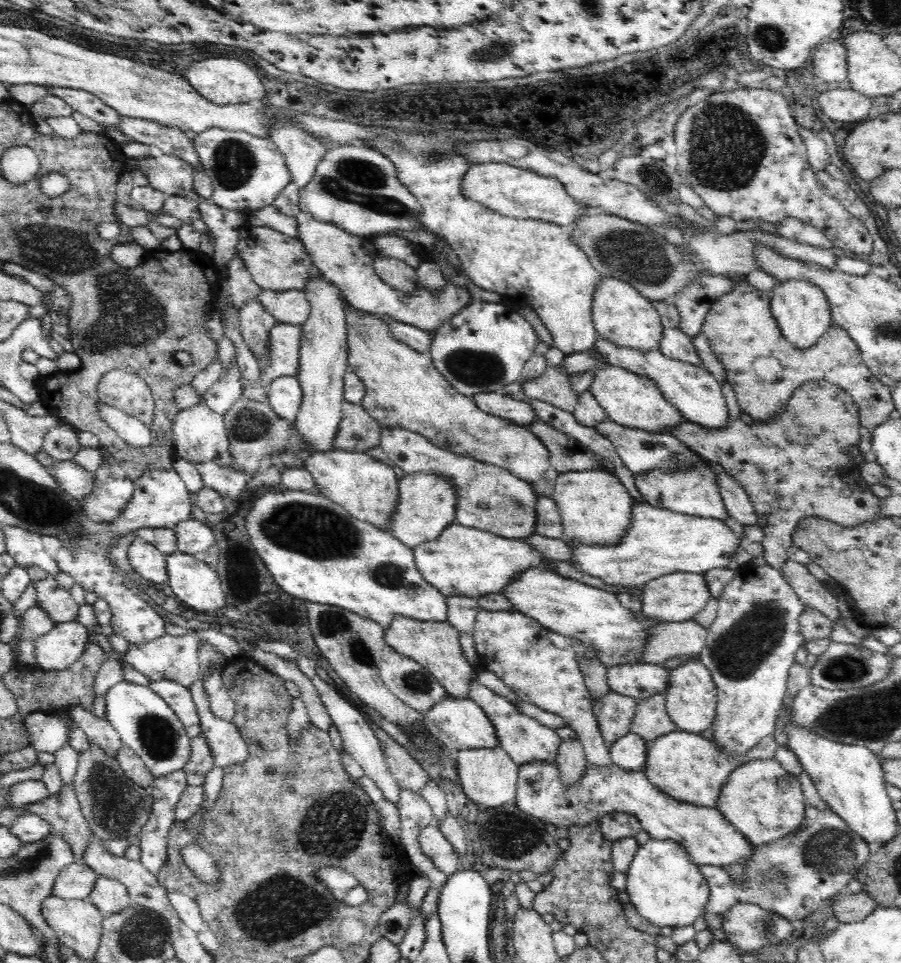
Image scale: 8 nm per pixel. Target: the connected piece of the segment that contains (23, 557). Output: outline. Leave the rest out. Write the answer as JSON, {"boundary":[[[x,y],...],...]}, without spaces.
{"boundary":[[[2,527],[2,530],[5,532],[6,551],[12,555],[16,565],[26,568],[36,564],[48,575],[56,577],[61,574],[55,558],[45,551],[42,536],[17,527]]]}

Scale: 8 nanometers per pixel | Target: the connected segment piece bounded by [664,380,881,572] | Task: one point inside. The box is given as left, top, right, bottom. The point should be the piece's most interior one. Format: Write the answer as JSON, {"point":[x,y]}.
{"point":[798,465]}

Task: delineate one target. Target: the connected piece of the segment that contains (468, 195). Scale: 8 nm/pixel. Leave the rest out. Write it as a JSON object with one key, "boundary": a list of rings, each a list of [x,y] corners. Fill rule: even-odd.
{"boundary":[[[509,164],[470,165],[461,176],[460,190],[466,200],[473,200],[500,216],[518,220],[543,220],[563,228],[580,215],[601,212],[599,209],[590,211],[574,202],[555,178],[538,176],[529,170],[522,170]]]}

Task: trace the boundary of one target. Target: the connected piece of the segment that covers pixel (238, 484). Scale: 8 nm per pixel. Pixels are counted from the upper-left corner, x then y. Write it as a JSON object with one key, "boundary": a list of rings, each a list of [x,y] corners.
{"boundary":[[[200,462],[195,464],[196,469],[201,474],[205,486],[217,490],[224,498],[238,499],[240,492],[245,490],[246,475],[236,471],[234,466],[216,464],[216,462]]]}

